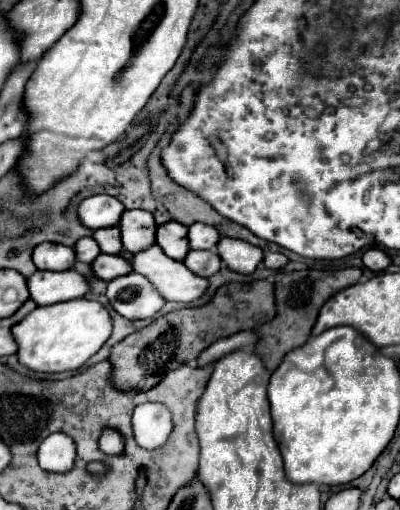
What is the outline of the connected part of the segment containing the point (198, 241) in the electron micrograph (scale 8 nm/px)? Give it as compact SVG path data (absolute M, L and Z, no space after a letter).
M193 223L193 225L189 225L187 239L189 239L191 249L211 249L213 251L219 241L219 233L211 225Z

